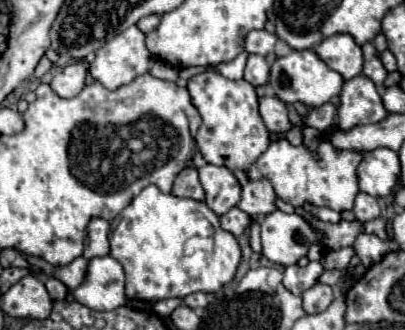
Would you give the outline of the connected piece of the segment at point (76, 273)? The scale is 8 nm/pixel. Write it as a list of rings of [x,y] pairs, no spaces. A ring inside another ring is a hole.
[[[27,256],[27,260],[35,268],[43,270],[47,276],[59,278],[70,290],[74,290],[81,284],[88,265],[88,261],[83,256],[76,258],[67,266],[51,266],[51,264],[43,262],[41,258],[33,258],[33,256]]]

